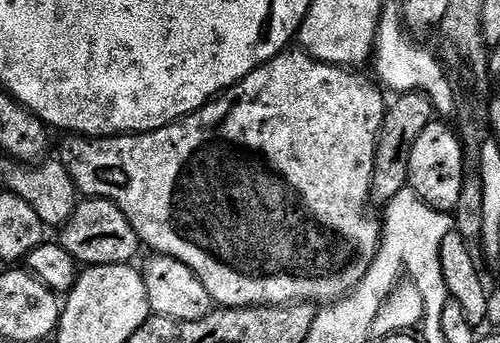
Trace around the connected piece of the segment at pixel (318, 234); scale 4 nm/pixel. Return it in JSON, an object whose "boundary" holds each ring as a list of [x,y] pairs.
{"boundary":[[[290,50],[288,53],[282,53],[272,60],[271,66],[268,68],[269,80],[261,87],[261,92],[254,97],[250,103],[241,103],[218,127],[209,127],[206,131],[193,131],[188,135],[185,131],[180,131],[180,126],[170,125],[159,129],[158,131],[147,131],[143,135],[111,135],[108,137],[69,137],[65,144],[61,147],[60,162],[65,164],[67,173],[71,177],[74,187],[82,196],[92,197],[95,199],[106,199],[114,203],[117,208],[127,217],[127,221],[131,221],[131,225],[135,229],[138,240],[142,244],[145,243],[150,247],[150,252],[158,255],[166,255],[175,261],[183,261],[183,265],[187,265],[187,269],[191,269],[201,278],[203,289],[207,289],[207,293],[213,298],[214,304],[221,307],[287,307],[294,303],[311,303],[314,305],[335,304],[338,300],[344,299],[350,292],[358,290],[361,287],[365,276],[370,274],[373,261],[376,258],[377,250],[381,246],[382,224],[376,219],[373,220],[369,216],[369,207],[371,208],[371,192],[373,190],[373,170],[377,164],[377,138],[381,136],[381,126],[385,120],[385,112],[387,110],[387,102],[381,96],[382,88],[380,86],[373,87],[374,80],[368,79],[365,75],[357,75],[356,70],[346,69],[343,67],[334,67],[331,63],[320,63],[319,60],[306,55],[304,50]]]}

